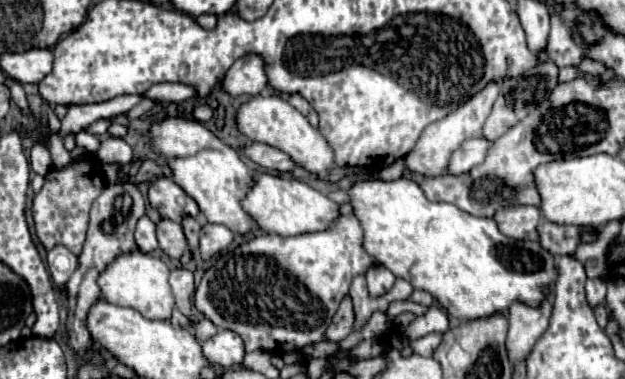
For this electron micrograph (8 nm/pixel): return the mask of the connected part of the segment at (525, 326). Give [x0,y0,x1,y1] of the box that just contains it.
[506,299,552,363]

